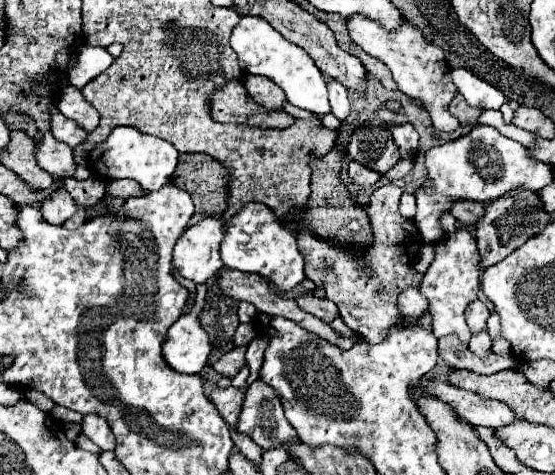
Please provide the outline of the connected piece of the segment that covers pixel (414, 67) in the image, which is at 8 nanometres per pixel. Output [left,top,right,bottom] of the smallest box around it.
[348,17,460,133]

